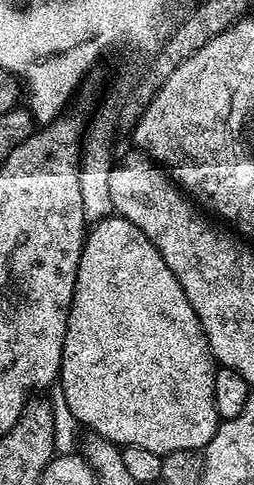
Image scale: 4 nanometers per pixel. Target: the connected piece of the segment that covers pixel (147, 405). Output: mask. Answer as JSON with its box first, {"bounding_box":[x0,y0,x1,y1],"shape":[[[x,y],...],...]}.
{"bounding_box":[62,213,220,456],"shape":[[[111,213],[106,219],[99,219],[86,232],[86,244],[80,253],[80,265],[76,273],[76,289],[72,297],[72,305],[68,313],[68,325],[64,337],[64,353],[62,354],[62,399],[70,410],[70,415],[78,423],[87,427],[87,432],[96,434],[109,443],[117,443],[119,447],[137,445],[140,449],[149,449],[150,452],[164,456],[177,451],[201,452],[212,441],[220,422],[216,413],[216,397],[214,396],[214,373],[216,360],[210,352],[204,329],[196,317],[196,309],[184,297],[184,289],[180,289],[180,281],[176,281],[176,273],[168,269],[164,257],[160,257],[160,249],[132,225],[122,215]]]}

